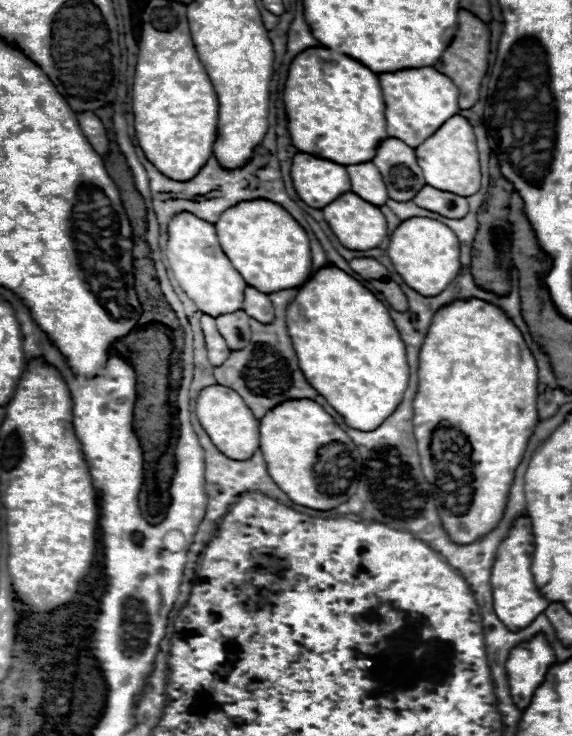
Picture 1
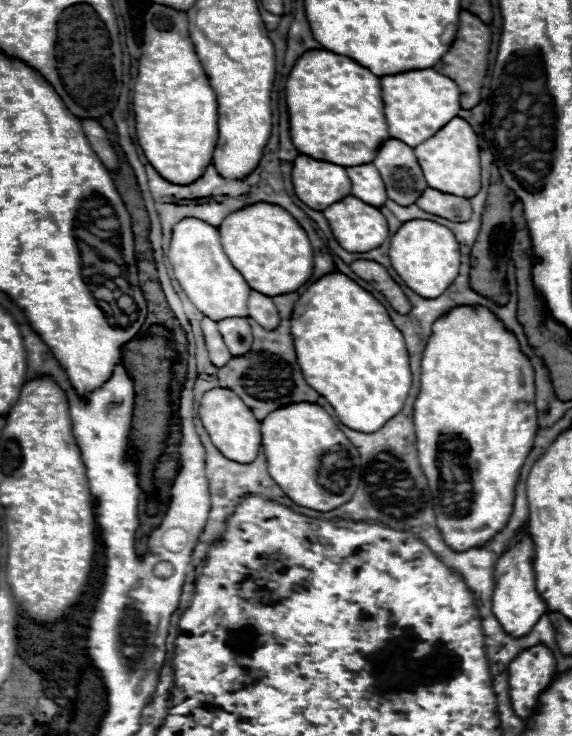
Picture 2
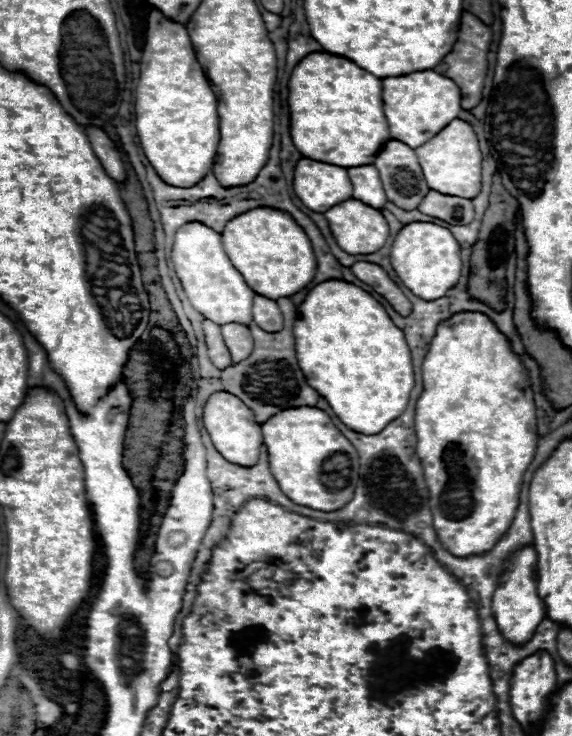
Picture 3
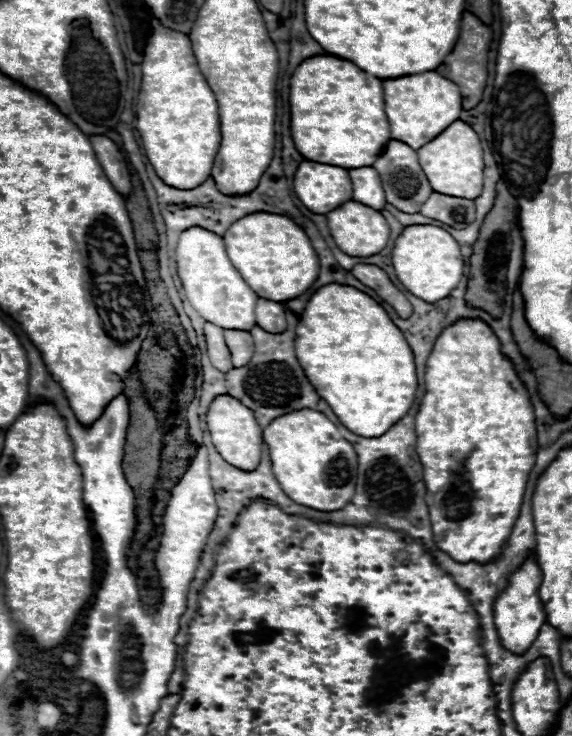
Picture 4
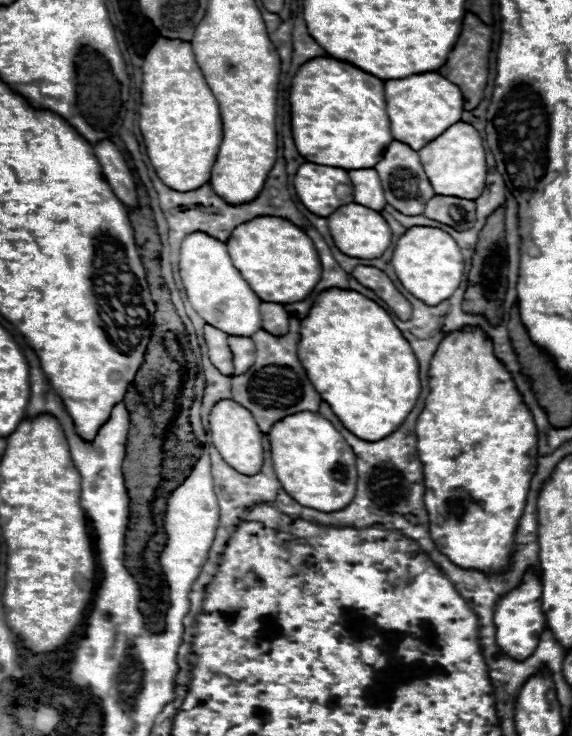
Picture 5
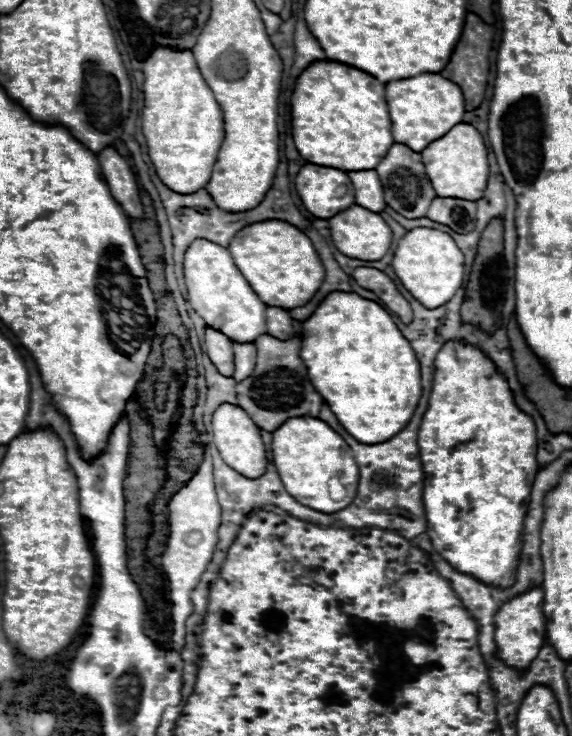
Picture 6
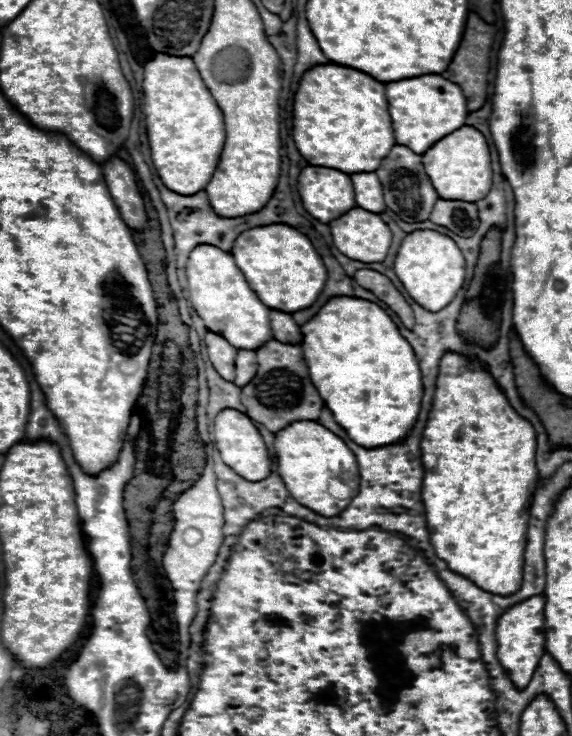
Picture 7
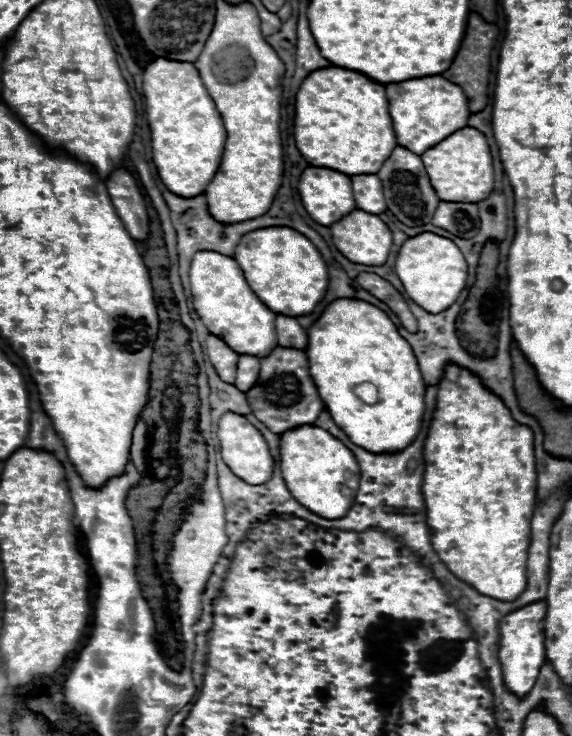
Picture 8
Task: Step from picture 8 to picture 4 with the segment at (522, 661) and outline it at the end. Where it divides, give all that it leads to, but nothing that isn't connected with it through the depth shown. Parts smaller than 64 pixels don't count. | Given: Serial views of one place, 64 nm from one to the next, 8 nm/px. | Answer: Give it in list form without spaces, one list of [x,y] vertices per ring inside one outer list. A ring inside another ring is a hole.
[[[530,554],[524,560],[524,564],[510,576],[510,584],[502,592],[498,592],[498,598],[494,600],[494,624],[498,630],[500,642],[504,644],[504,648],[512,652],[526,652],[536,640],[540,626],[546,622],[546,612],[538,596],[540,580],[542,580],[542,574],[540,574],[536,556]]]

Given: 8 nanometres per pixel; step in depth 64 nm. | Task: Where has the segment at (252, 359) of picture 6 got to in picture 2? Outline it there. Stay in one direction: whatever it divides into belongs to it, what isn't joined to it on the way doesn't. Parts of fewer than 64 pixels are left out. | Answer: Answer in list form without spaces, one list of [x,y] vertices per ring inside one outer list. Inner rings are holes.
[[[224,318],[218,320],[218,330],[224,338],[224,342],[228,344],[228,350],[234,356],[240,356],[242,352],[248,352],[250,344],[252,344],[252,330],[248,324],[248,318]]]

